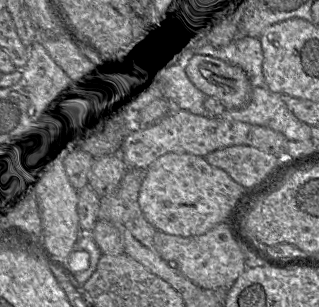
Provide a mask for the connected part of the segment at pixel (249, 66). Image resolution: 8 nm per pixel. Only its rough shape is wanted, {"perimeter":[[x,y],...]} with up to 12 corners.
{"perimeter":[[259,38],[207,44],[208,55],[240,67],[252,87],[267,88]]}

